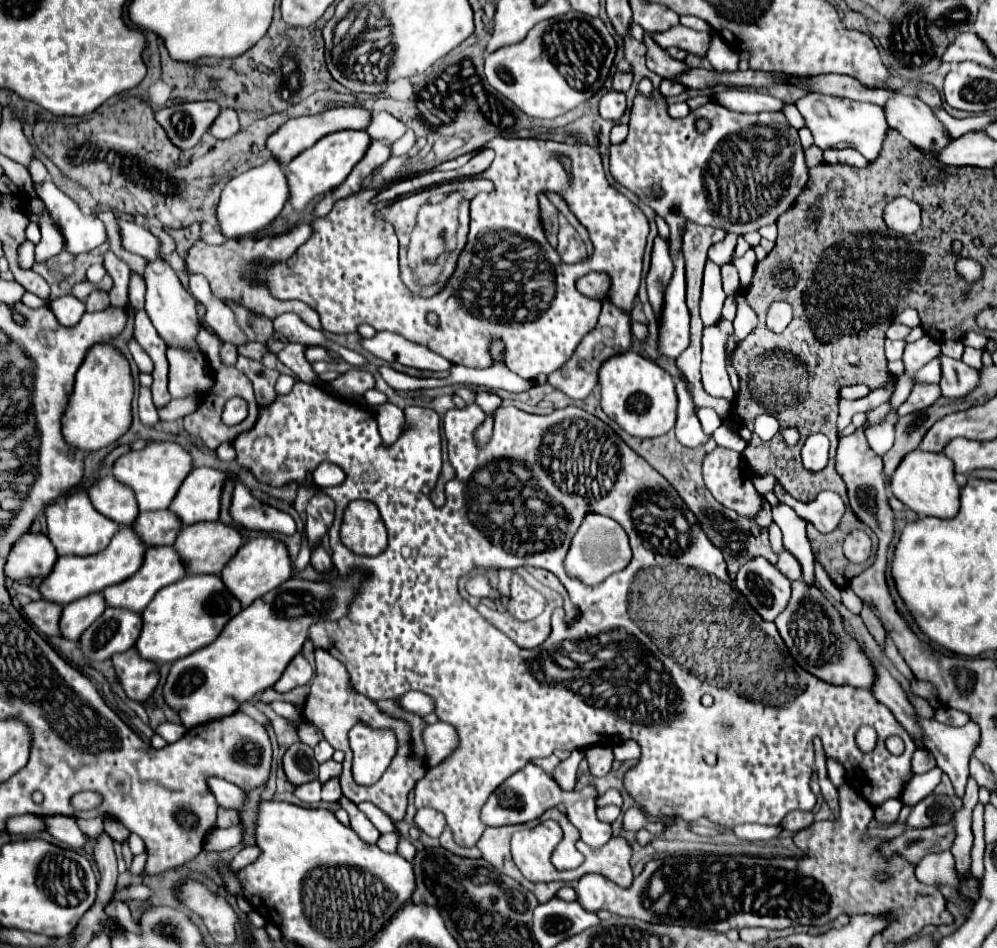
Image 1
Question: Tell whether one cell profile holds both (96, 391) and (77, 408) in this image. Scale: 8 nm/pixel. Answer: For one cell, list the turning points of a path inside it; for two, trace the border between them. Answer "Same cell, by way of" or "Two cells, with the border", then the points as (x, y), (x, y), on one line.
Same cell, by way of (91, 406)

